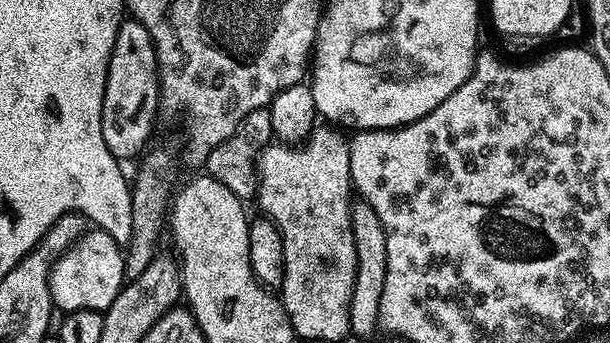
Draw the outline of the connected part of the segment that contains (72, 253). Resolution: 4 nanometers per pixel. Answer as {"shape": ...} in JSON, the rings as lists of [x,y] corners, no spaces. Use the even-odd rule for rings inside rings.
{"shape":[[[98,229],[88,230],[51,268],[52,304],[58,310],[60,307],[60,312],[63,313],[80,311],[81,309],[107,311],[109,305],[113,305],[117,293],[121,290],[125,282],[124,252],[124,248],[117,241],[113,241],[113,237],[109,237],[109,233]]]}

